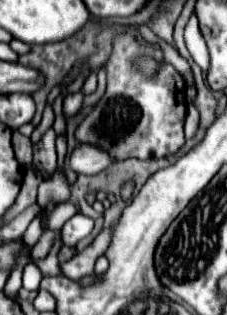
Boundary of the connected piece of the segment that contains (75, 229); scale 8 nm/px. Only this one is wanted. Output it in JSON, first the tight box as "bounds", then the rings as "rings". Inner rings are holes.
{"bounds":[64,214,94,246],"rings":[[[80,214],[80,216],[74,216],[70,218],[66,224],[64,224],[64,242],[72,242],[72,246],[78,244],[78,240],[86,238],[94,228],[94,220]]]}

